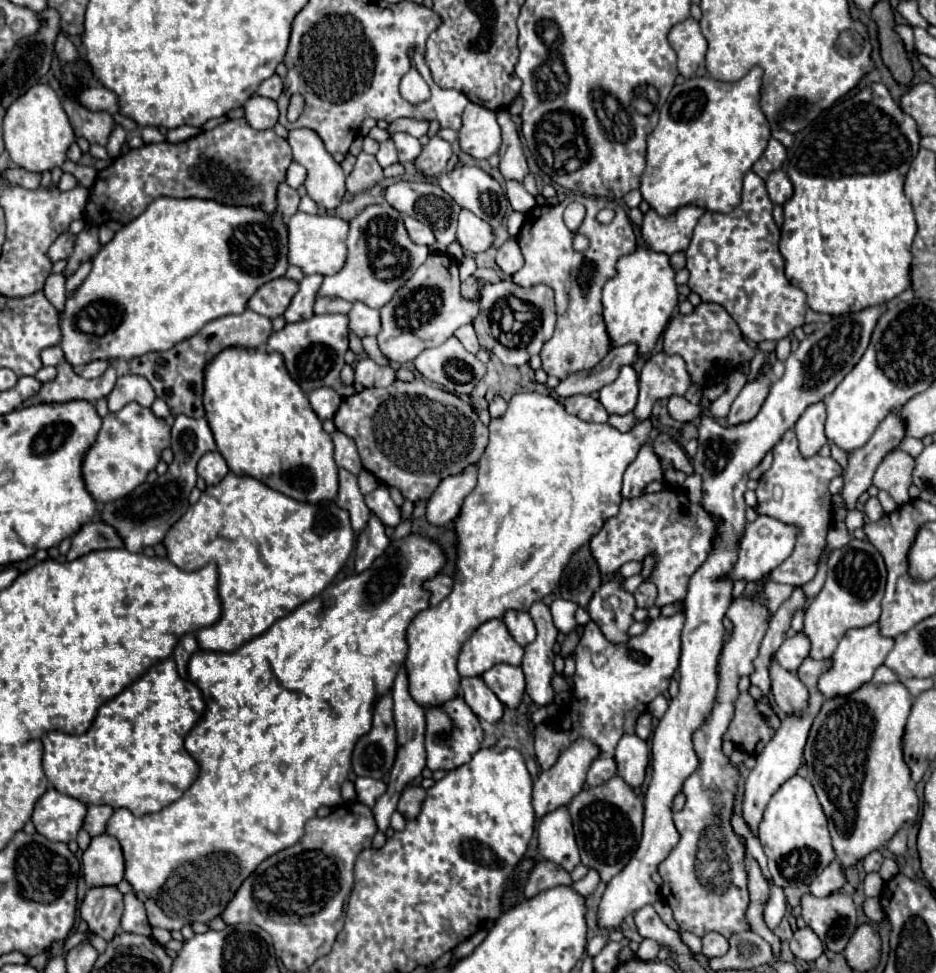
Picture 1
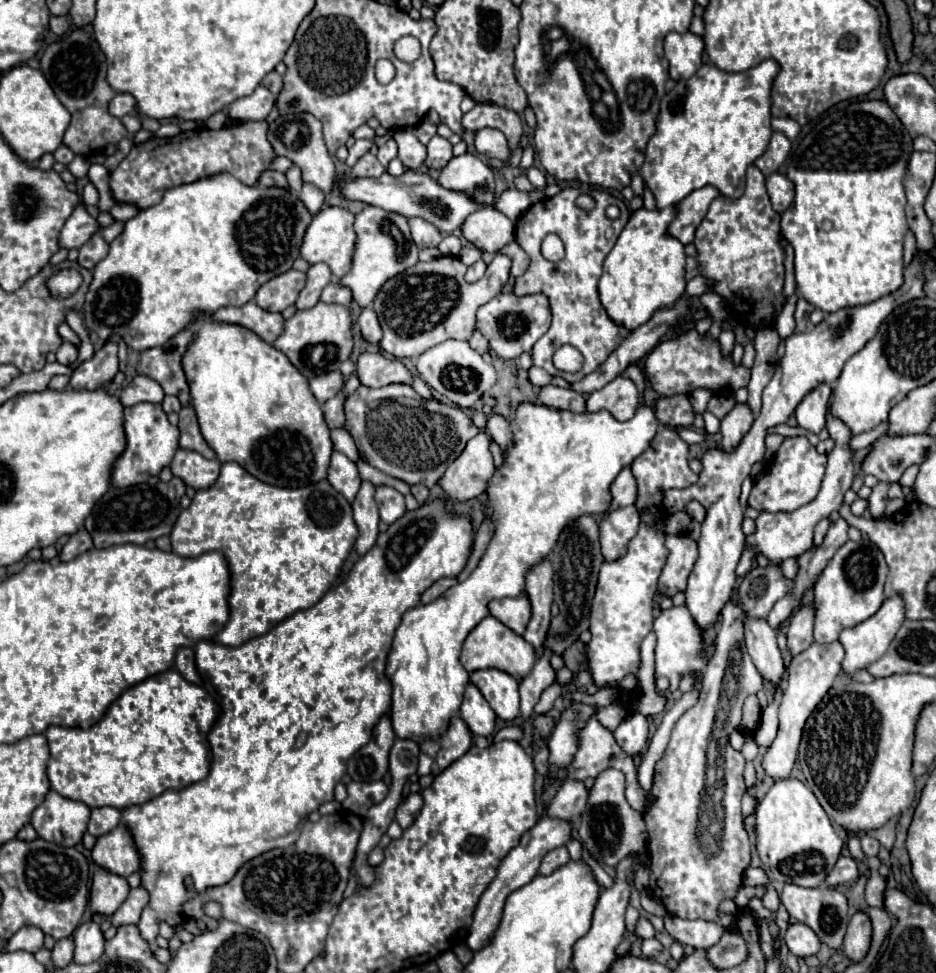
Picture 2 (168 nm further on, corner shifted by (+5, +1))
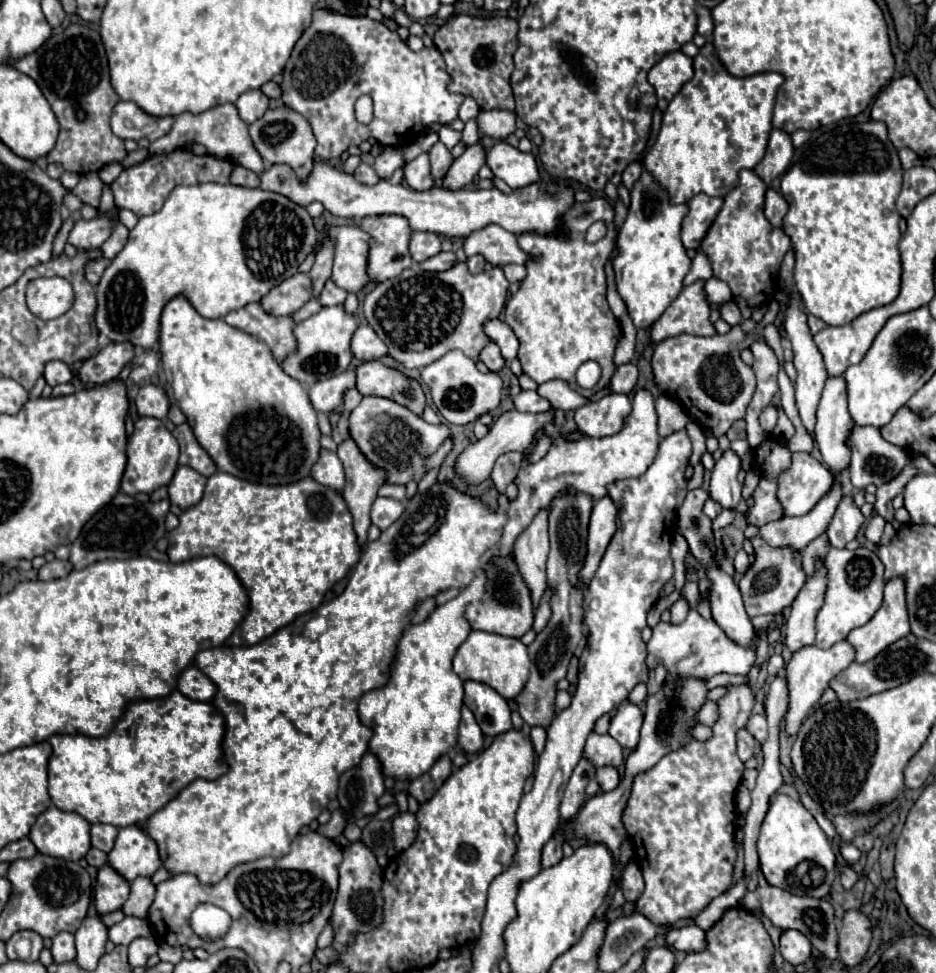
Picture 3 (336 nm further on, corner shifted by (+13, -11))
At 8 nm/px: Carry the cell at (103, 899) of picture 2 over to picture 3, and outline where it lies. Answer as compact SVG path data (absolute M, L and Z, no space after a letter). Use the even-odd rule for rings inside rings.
M104 864L98 870L96 890L94 890L98 914L120 910L122 904L128 900L128 896L130 896L130 882L124 876L120 876L110 864Z

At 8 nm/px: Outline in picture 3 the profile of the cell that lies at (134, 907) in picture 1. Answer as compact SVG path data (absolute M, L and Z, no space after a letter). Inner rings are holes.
M138 876L132 882L132 892L130 898L124 904L124 914L126 916L138 916L138 918L146 918L148 908L152 906L156 894L156 886L152 884L152 880L148 876Z

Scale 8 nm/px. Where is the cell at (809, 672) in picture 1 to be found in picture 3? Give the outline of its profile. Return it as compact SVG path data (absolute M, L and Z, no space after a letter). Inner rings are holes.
M848 640L836 642L832 648L822 650L818 646L804 646L798 652L794 652L788 668L786 668L786 680L788 680L788 690L790 690L790 702L788 702L788 712L786 712L786 730L788 734L796 734L802 720L810 712L810 708L818 702L822 692L828 688L830 680L844 672L850 664L854 662L854 646Z

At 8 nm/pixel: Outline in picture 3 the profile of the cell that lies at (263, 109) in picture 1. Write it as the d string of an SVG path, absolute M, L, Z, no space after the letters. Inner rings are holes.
M248 90L238 98L236 108L240 112L240 118L246 124L252 124L268 110L268 98L262 94L262 90Z

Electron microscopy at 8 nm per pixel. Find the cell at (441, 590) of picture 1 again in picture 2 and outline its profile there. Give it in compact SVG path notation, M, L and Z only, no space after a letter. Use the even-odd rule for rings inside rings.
M444 578L444 580L438 580L436 584L432 584L424 594L422 594L422 604L430 604L432 600L436 600L438 596L442 596L450 586L454 586L458 580L456 578Z

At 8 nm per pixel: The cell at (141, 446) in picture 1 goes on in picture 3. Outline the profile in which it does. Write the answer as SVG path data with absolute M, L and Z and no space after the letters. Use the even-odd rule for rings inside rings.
M140 418L128 440L128 466L122 478L122 492L134 496L138 492L152 494L160 486L168 486L178 468L180 446L158 418Z

